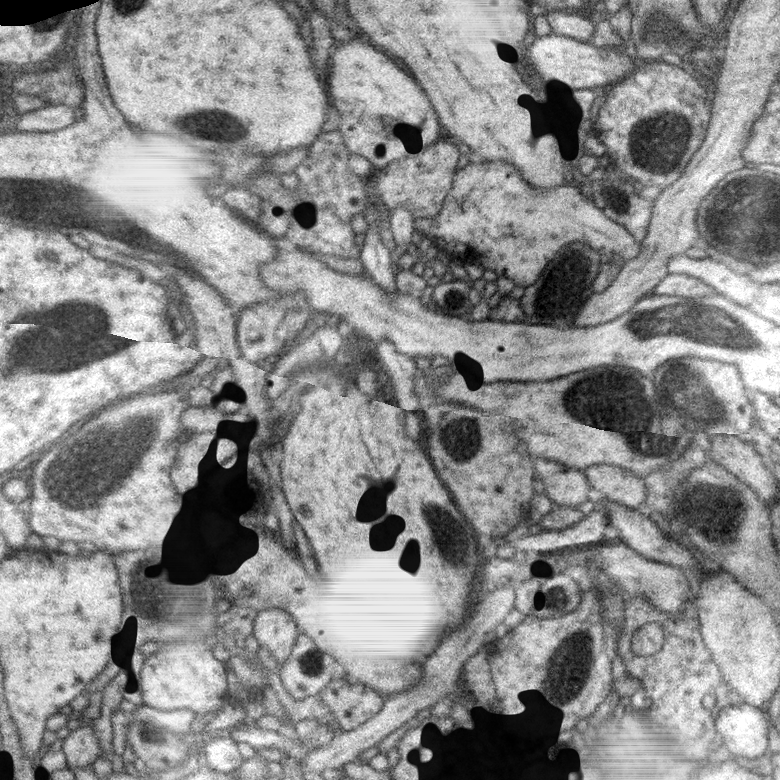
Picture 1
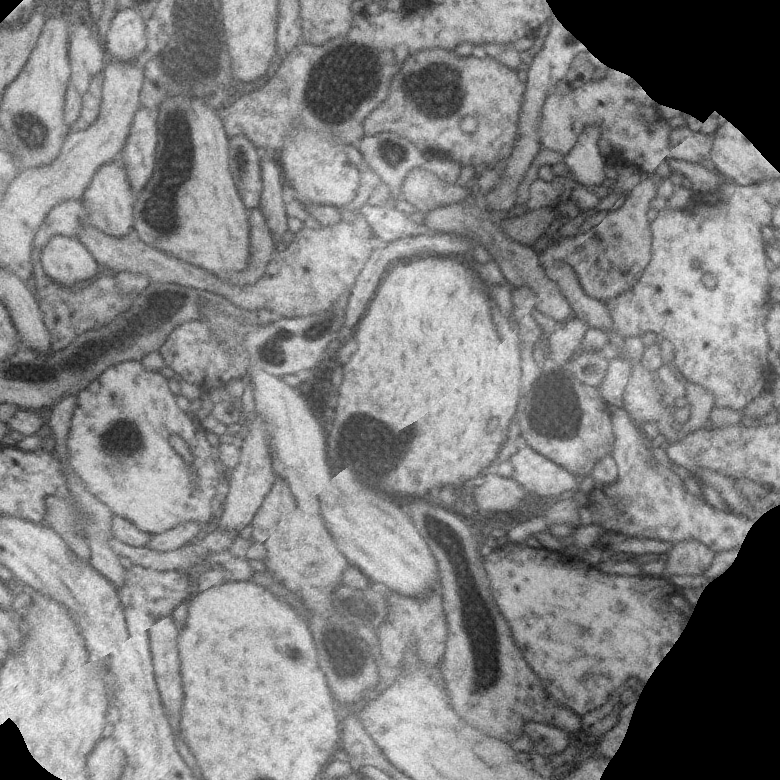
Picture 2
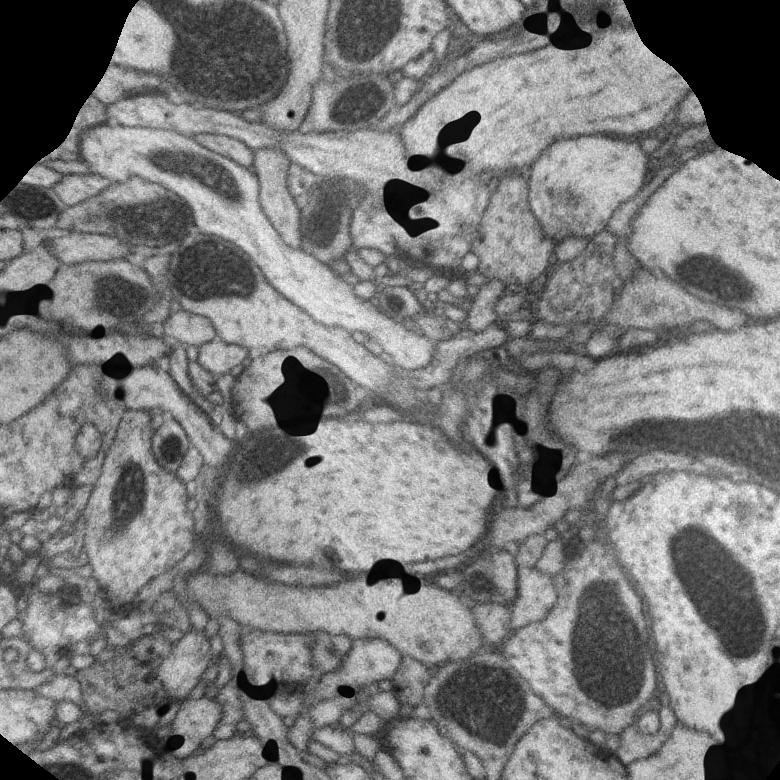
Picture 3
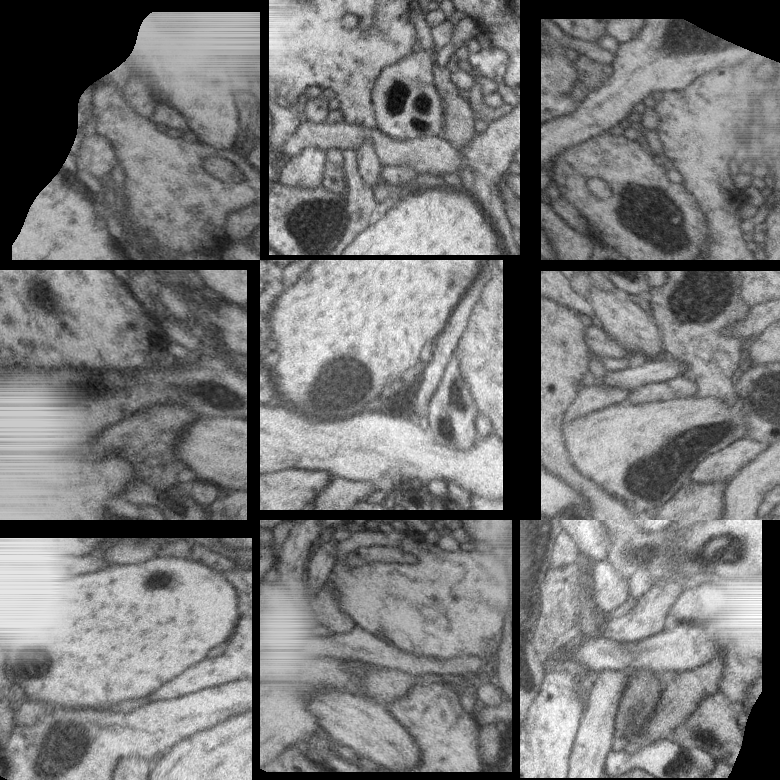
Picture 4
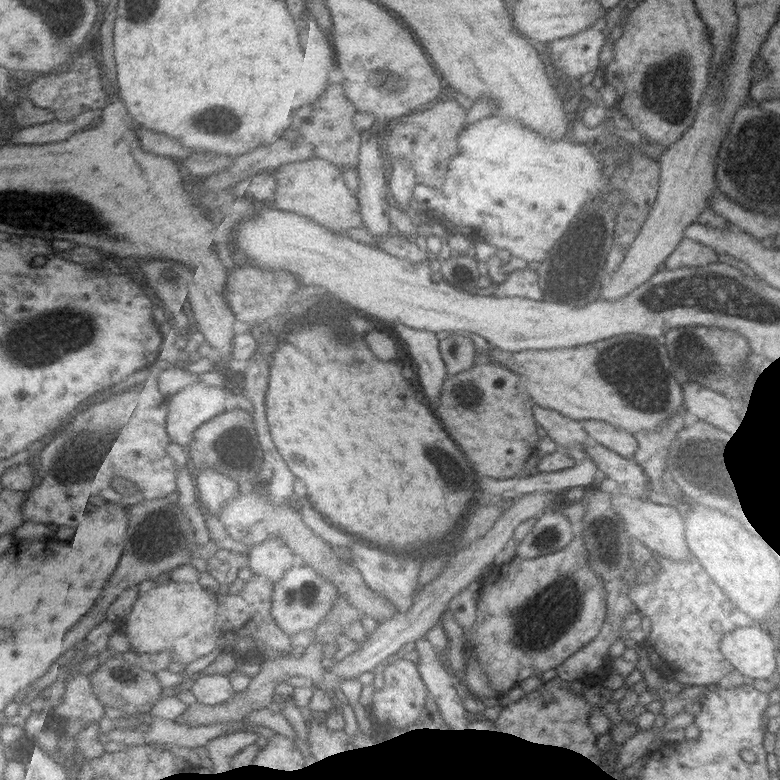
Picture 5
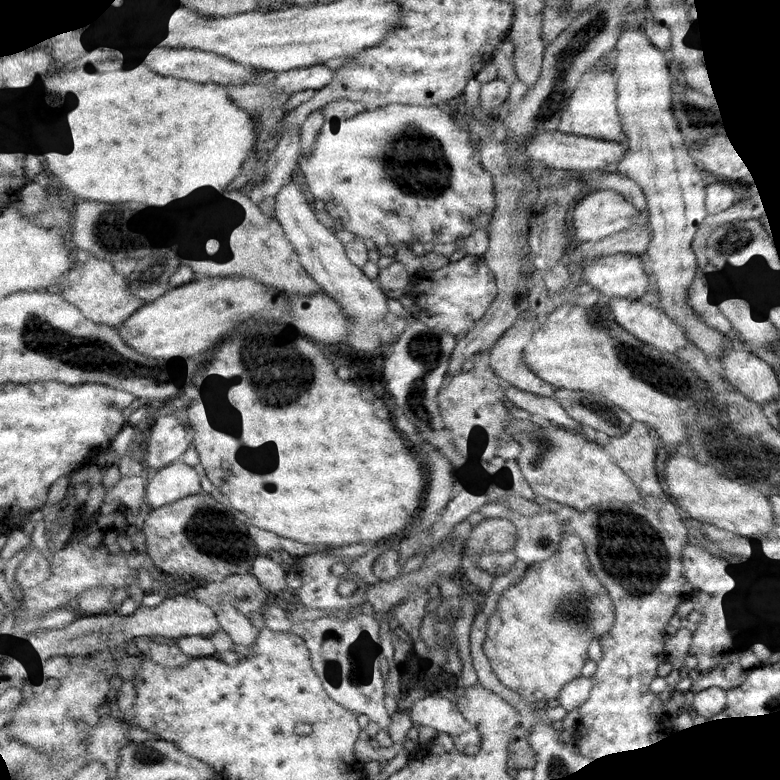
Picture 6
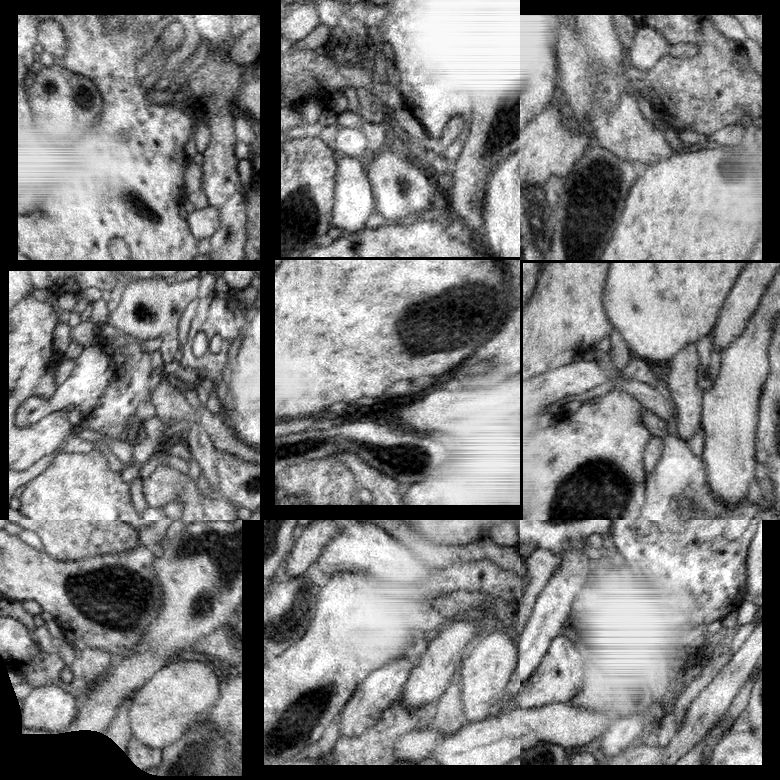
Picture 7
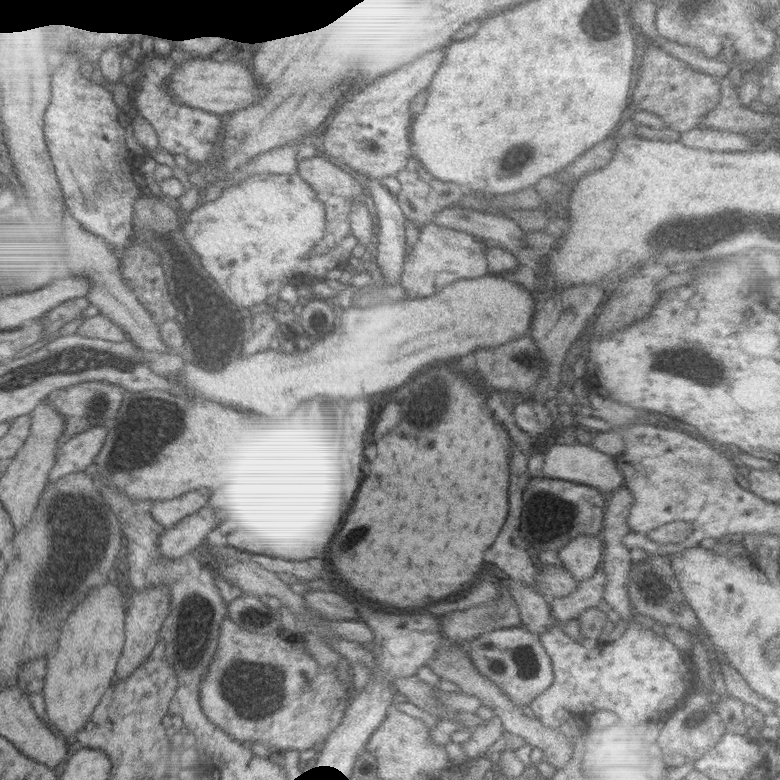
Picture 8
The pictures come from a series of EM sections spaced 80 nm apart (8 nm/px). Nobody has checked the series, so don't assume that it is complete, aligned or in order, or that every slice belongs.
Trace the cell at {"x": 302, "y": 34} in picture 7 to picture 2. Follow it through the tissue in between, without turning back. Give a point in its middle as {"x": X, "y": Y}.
{"x": 690, "y": 555}

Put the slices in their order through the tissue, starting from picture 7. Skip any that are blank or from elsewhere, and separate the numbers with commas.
7, 6, 2, 4, 8, 5, 1, 3

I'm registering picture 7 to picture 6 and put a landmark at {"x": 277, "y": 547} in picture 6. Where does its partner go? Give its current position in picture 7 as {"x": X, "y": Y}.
{"x": 250, "y": 297}

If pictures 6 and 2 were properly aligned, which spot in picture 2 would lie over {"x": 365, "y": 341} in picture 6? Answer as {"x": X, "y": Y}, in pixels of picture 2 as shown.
{"x": 294, "y": 400}

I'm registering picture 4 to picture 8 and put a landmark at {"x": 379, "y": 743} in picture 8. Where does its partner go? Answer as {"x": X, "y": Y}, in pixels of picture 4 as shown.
{"x": 557, "y": 102}

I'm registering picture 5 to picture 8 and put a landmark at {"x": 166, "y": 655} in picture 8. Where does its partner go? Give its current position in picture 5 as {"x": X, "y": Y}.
{"x": 639, "y": 562}

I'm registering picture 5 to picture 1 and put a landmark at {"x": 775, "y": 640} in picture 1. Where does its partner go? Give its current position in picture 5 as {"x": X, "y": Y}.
{"x": 775, "y": 570}

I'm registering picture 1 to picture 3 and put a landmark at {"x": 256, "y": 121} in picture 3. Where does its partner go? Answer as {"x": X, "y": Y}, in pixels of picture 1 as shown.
{"x": 684, "y": 252}

